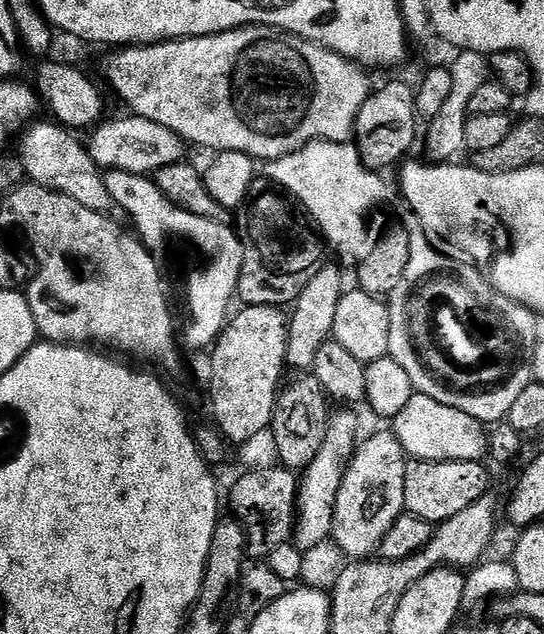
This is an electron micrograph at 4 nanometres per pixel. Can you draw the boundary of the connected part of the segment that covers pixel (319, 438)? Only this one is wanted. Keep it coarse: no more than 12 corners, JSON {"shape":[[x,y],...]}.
{"shape":[[311,373],[279,392],[272,439],[297,472],[326,441],[330,396]]}

